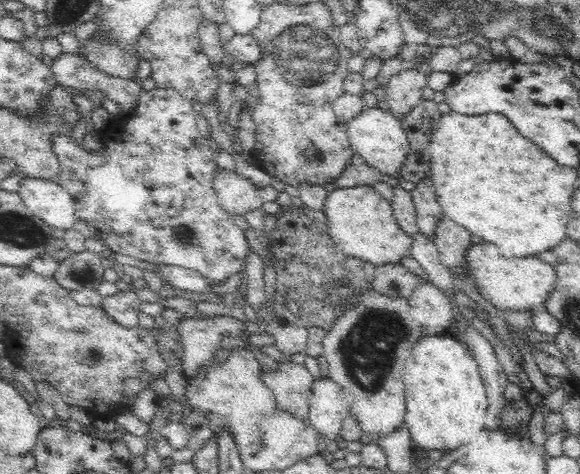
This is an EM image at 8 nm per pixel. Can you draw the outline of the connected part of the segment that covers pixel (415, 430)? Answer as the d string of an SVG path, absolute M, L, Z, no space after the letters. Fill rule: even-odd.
M423 334L415 348L411 348L411 364L405 368L403 383L407 390L404 425L408 427L413 445L425 450L448 451L479 436L486 425L488 396L475 359L456 335Z

